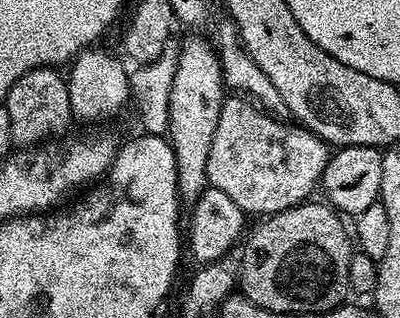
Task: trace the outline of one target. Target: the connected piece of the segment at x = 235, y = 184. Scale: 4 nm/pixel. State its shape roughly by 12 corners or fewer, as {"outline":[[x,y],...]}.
{"outline":[[223,98],[207,184],[250,217],[307,202],[328,144]]}

